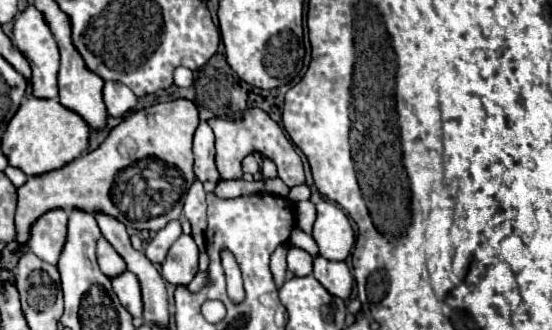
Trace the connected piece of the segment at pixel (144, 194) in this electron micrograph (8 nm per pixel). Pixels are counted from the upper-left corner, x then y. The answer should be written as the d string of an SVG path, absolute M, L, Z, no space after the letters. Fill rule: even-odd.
M174 99L168 103L156 103L152 107L132 111L128 117L124 117L110 133L108 137L90 153L84 153L82 157L70 161L68 165L30 177L20 189L18 189L18 209L16 209L16 243L24 245L30 239L30 227L36 223L38 217L52 209L64 209L64 211L88 211L88 213L104 213L126 227L132 229L150 229L160 231L168 221L180 219L182 215L182 199L184 193L190 189L190 185L196 181L194 175L194 155L192 155L192 139L194 131L200 125L198 107L190 99Z

